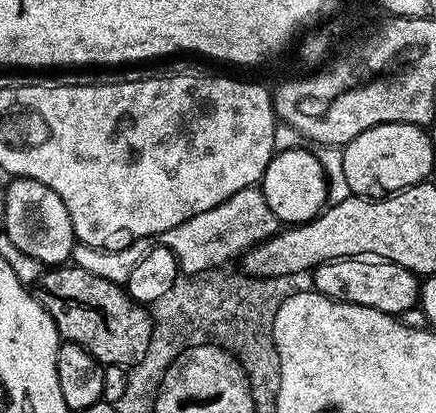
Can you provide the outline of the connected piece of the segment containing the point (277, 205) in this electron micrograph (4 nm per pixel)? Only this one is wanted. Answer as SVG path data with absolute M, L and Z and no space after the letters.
M288 148L277 151L266 166L262 181L264 202L285 225L306 224L319 216L329 203L328 176L324 164L312 152L304 148Z

